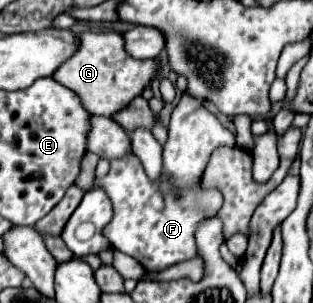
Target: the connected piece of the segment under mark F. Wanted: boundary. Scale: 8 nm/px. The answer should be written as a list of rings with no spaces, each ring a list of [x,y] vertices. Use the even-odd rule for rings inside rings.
[[[183,92],[169,122],[169,140],[163,146],[165,178],[161,182],[151,182],[145,176],[141,162],[135,156],[127,156],[111,162],[109,174],[95,180],[95,186],[103,186],[113,202],[115,214],[105,228],[111,244],[135,258],[147,270],[163,270],[171,264],[195,258],[195,226],[199,224],[199,218],[217,214],[223,200],[217,190],[199,188],[199,178],[209,162],[209,156],[219,146],[235,146],[235,134],[203,106],[201,98]],[[171,186],[181,190],[181,198],[173,196]]]

